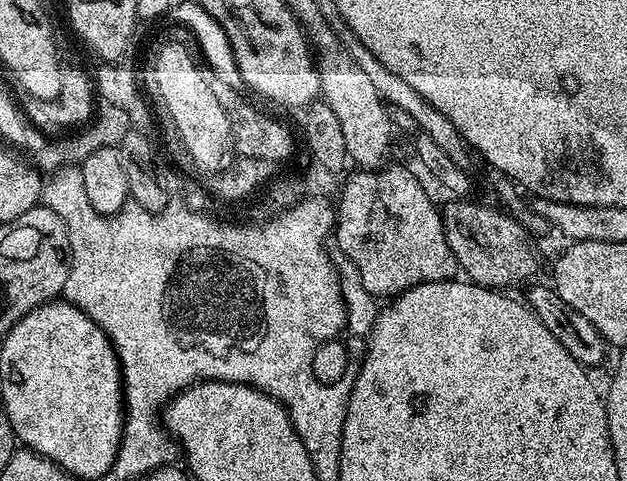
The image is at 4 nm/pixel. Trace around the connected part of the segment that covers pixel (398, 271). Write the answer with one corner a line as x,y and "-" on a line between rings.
391,165
371,171
356,171
345,185
343,182
338,193
340,205
338,201
334,226
334,238
336,237
336,245
340,248
339,252
350,259
354,267
358,267
358,275
362,275
366,291
370,291
377,299
391,299
422,283
451,281
458,273
456,256
446,243
444,219
438,205
436,209
431,195
410,170
403,169
400,165

